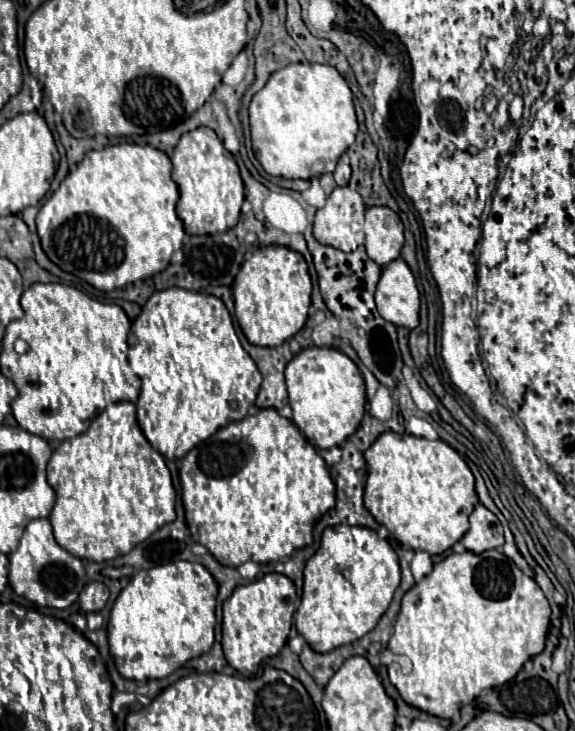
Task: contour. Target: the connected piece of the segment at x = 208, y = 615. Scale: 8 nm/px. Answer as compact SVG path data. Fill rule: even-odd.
M178 560L148 570L140 570L130 580L130 584L118 594L108 620L110 656L114 658L120 676L136 682L150 678L160 680L170 676L190 658L206 654L214 644L216 594L218 594L218 584L202 564Z

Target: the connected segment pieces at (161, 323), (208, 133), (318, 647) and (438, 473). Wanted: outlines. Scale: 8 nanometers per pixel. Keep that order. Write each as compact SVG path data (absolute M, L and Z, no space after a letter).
M168 288L154 292L148 298L128 336L128 364L142 380L140 398L136 402L138 424L152 448L156 448L168 460L182 458L196 444L208 440L208 436L228 422L242 420L248 414L248 408L254 404L262 382L262 374L236 336L224 302L216 296L184 288Z
M210 128L186 132L176 144L170 160L172 180L180 192L176 214L182 220L186 234L218 234L234 228L244 202L244 184L234 156L224 148L216 132Z
M344 524L330 526L322 534L322 544L318 552L306 562L304 568L304 592L294 618L298 634L304 636L304 640L310 644L314 652L322 654L344 644L350 644L368 634L376 626L380 616L388 610L388 604L392 602L398 584L400 584L398 558L386 540L382 540L374 530L364 526L344 526Z
M384 432L364 454L368 464L368 480L364 487L364 506L370 514L388 528L390 536L412 550L422 550L432 556L450 550L468 532L468 516L478 504L474 476L468 464L443 440L426 440L410 434Z

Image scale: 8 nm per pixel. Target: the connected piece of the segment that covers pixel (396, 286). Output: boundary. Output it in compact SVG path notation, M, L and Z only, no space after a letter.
M398 258L392 264L382 268L382 278L380 278L378 288L376 288L376 306L378 306L380 316L384 320L392 322L394 326L410 328L410 330L418 326L418 322L420 322L420 316L418 316L418 312L420 312L420 294L418 294L415 277L412 276L408 264L402 258Z

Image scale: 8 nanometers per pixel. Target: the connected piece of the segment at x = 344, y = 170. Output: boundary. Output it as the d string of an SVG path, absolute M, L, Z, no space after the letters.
M346 154L338 160L338 166L334 170L334 180L338 186L346 186L350 180L350 160Z

